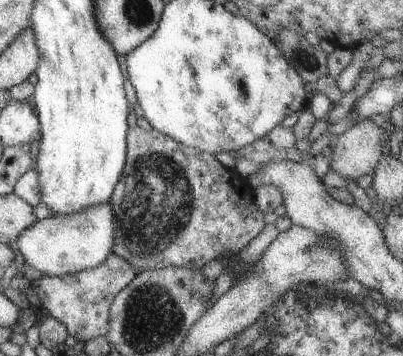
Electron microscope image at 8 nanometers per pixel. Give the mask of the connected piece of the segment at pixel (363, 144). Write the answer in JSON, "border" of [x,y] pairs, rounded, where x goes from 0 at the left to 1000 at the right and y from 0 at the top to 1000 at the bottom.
{"border":[[[921,331],[893,334],[886,351],[873,351],[854,376],[831,388],[831,407],[821,424],[819,472],[841,486],[859,506],[881,508],[896,492],[923,489],[950,430],[950,374],[943,354],[931,351]]]}

